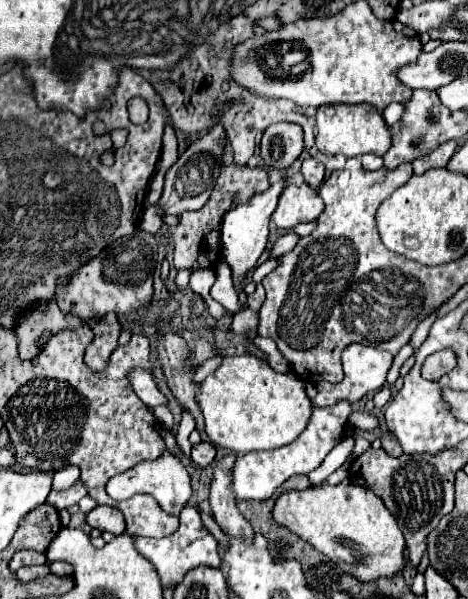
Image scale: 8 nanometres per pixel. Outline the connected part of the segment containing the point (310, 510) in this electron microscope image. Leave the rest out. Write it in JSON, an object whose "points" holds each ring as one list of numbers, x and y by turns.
{"points":[[323,481,303,491,285,491,275,501,273,519,277,525,305,539,343,571,351,573,359,583,393,579,405,569,405,539,395,517,383,505,379,495,361,485,351,485,351,481,339,485]]}

